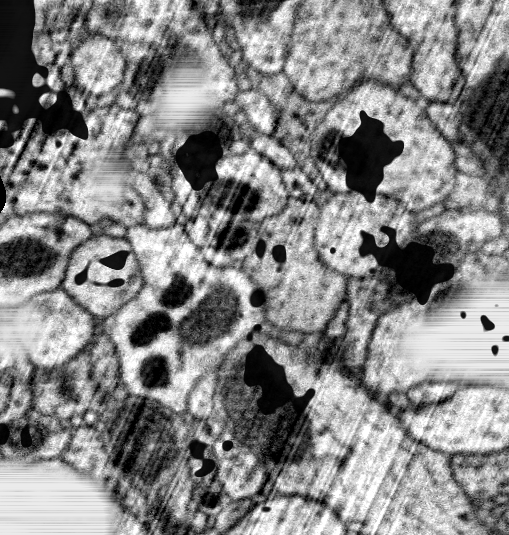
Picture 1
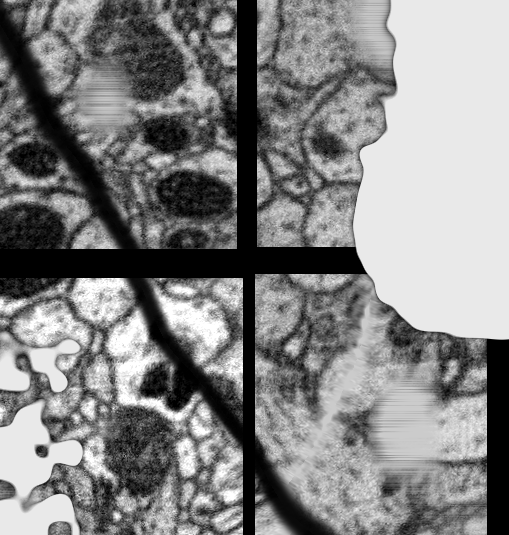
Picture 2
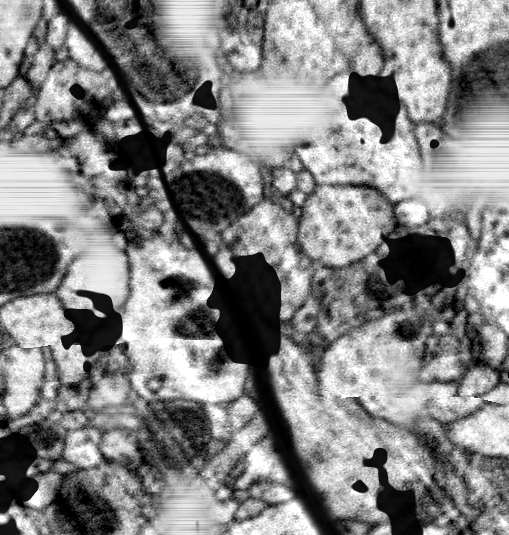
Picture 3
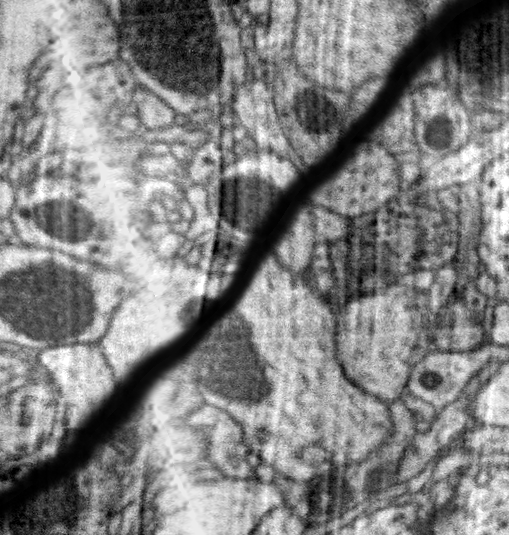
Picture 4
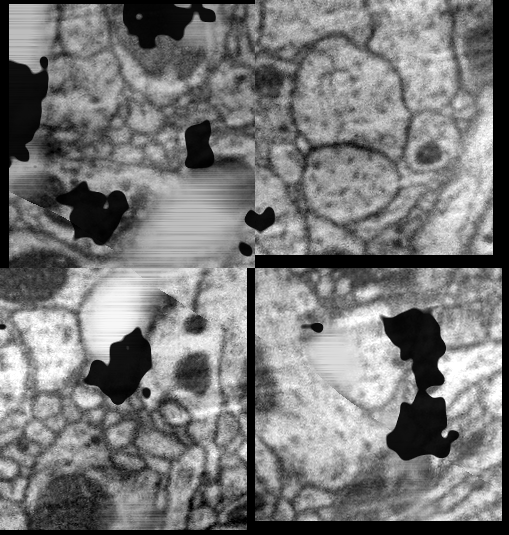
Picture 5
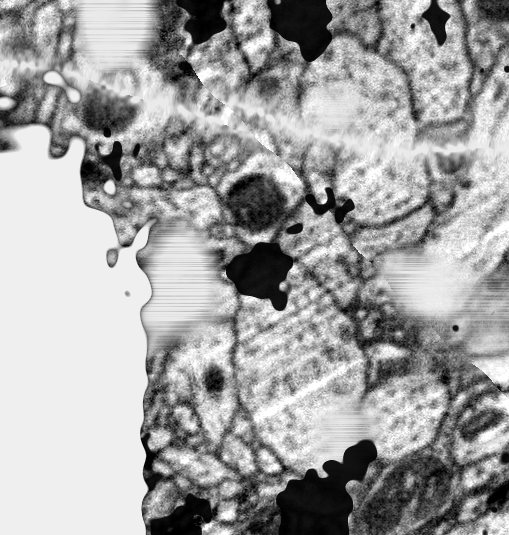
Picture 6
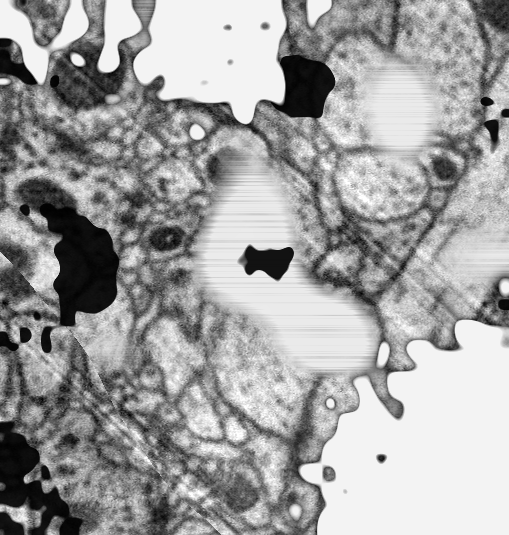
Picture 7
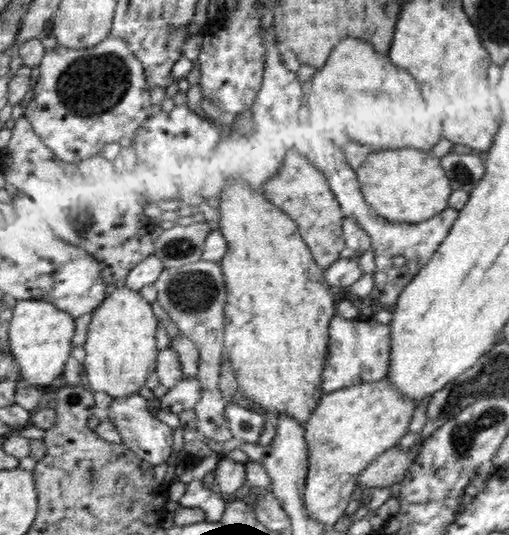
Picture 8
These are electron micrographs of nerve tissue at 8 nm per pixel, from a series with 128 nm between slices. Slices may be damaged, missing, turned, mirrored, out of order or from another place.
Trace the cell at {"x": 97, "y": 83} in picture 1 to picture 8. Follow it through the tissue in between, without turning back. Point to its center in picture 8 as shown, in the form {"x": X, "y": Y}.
{"x": 85, "y": 19}

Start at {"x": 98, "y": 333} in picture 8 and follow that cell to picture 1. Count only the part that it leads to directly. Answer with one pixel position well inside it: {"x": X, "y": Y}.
{"x": 104, "y": 276}

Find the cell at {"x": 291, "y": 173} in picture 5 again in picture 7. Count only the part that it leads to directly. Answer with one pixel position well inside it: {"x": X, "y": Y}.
{"x": 333, "y": 212}

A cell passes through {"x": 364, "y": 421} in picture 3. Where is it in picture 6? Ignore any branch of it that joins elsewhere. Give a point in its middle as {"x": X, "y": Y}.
{"x": 302, "y": 376}

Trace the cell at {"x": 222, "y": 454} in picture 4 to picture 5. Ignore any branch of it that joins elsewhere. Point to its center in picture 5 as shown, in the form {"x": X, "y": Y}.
{"x": 266, "y": 466}

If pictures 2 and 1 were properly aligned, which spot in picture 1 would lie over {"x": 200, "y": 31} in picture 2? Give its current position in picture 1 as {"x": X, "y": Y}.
{"x": 235, "y": 32}

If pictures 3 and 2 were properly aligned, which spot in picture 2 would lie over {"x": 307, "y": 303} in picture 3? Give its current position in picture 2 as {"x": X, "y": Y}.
{"x": 300, "y": 319}

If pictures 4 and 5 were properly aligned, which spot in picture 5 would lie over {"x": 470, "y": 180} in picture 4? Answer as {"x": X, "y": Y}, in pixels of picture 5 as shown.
{"x": 461, "y": 190}

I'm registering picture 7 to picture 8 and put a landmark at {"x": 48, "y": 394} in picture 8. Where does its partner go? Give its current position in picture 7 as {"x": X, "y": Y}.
{"x": 45, "y": 408}

